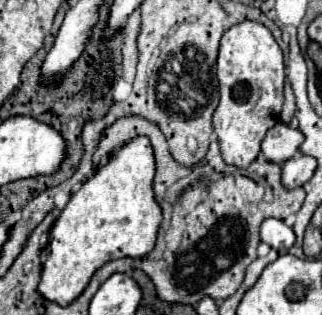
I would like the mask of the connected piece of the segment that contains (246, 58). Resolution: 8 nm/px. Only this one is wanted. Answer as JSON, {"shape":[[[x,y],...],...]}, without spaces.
{"shape":[[[257,21],[233,25],[221,39],[217,59],[217,79],[221,101],[213,115],[223,161],[235,167],[249,167],[259,155],[265,133],[279,121],[283,107],[285,65],[283,53],[271,31]]]}

